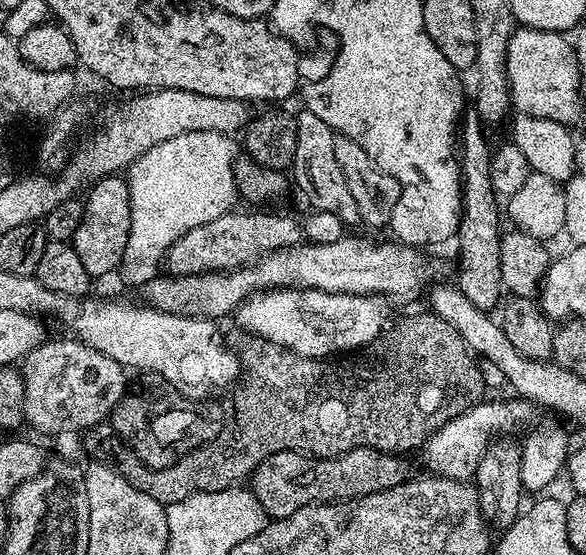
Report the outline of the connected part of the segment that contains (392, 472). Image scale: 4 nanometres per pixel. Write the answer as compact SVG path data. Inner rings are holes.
M283 449L263 461L250 478L250 488L269 518L289 517L307 505L318 505L334 501L349 501L365 497L378 491L386 491L409 480L408 465L403 456L383 453L380 449L351 449L337 457L309 457L293 449Z

